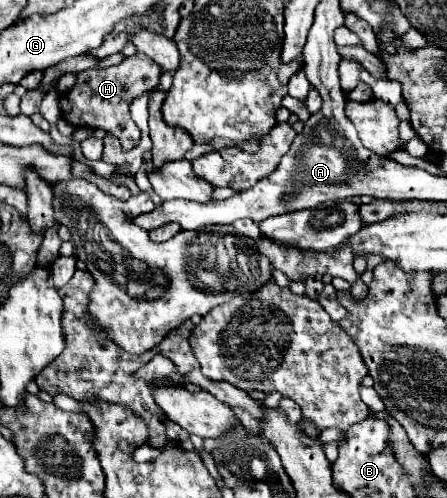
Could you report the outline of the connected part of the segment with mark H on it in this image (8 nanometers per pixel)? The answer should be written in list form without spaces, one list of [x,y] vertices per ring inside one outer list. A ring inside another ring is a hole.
[[[143,53],[133,57],[125,57],[119,65],[107,69],[89,69],[77,73],[75,85],[59,93],[59,109],[61,117],[71,123],[73,127],[89,127],[89,129],[103,129],[105,133],[117,137],[121,141],[123,151],[131,151],[141,137],[139,127],[131,119],[129,105],[133,99],[143,95],[145,91],[153,89],[159,83],[161,67]]]

